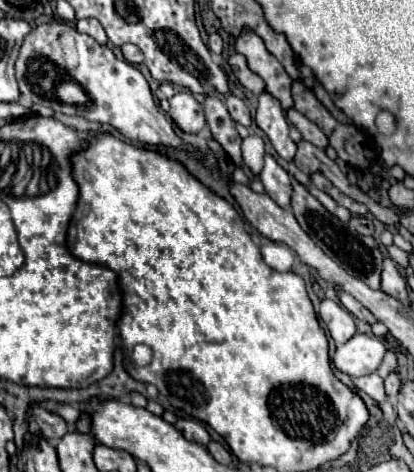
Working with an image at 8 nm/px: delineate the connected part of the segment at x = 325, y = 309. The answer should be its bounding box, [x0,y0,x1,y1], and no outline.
[319,299,357,345]

